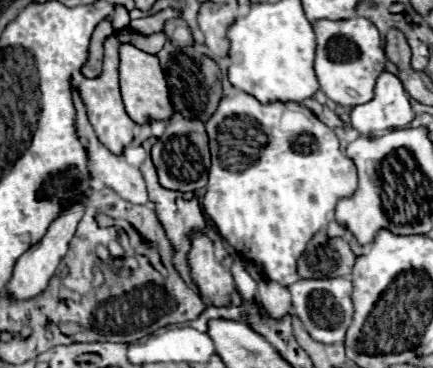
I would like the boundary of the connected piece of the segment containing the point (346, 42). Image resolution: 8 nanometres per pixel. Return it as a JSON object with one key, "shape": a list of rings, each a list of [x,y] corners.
{"shape":[[[349,18],[349,20],[317,20],[313,22],[317,36],[317,56],[315,56],[315,74],[321,90],[327,98],[341,106],[365,104],[373,98],[373,86],[385,66],[383,40],[375,24],[367,18]]]}

